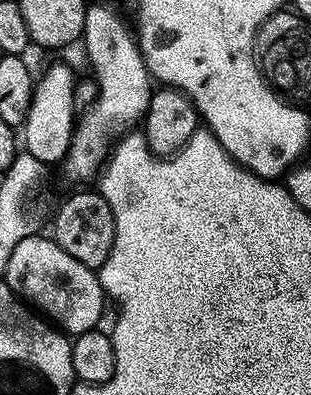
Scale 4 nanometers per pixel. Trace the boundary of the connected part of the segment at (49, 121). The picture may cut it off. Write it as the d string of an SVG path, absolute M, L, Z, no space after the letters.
M50 64L46 68L46 73L42 77L37 77L26 123L20 132L24 150L38 158L45 166L51 166L57 160L58 163L65 161L75 127L74 72L66 64Z

